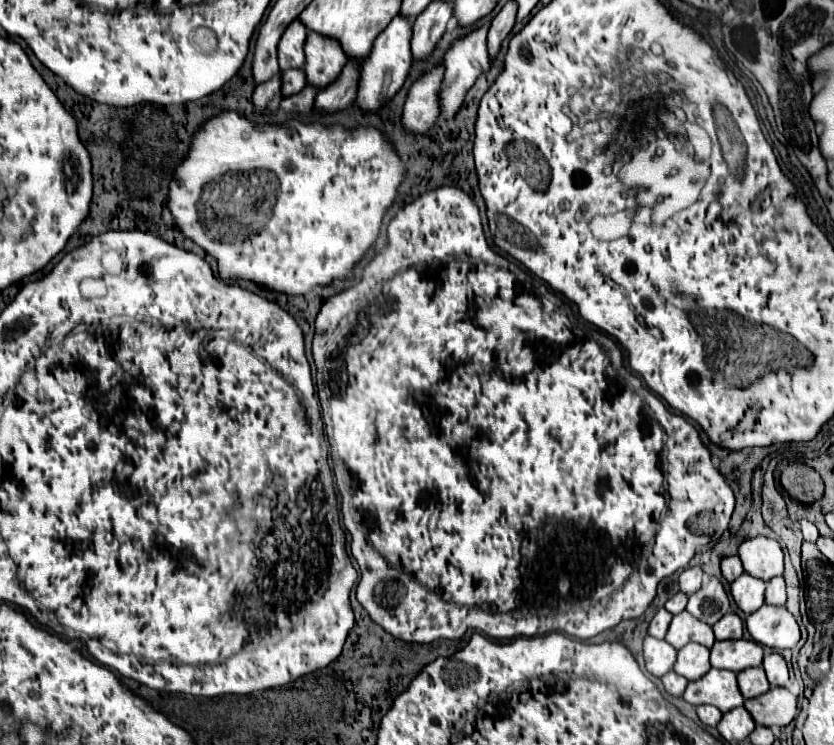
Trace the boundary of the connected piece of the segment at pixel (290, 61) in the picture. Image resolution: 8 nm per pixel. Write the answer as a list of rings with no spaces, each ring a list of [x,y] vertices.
[[[293,20],[285,34],[281,36],[279,42],[279,68],[281,72],[289,70],[289,68],[301,68],[305,62],[305,54],[303,54],[303,44],[307,38],[307,30],[305,26],[301,26],[301,20]]]

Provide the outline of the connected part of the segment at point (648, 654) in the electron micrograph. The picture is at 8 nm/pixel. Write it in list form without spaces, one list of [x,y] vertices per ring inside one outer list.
[[[647,636],[643,642],[643,656],[647,672],[651,672],[653,676],[663,676],[673,668],[677,650],[669,646],[667,640],[657,640],[653,636]]]

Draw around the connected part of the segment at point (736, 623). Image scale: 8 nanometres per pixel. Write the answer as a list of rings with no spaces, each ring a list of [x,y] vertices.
[[[729,612],[713,626],[713,632],[717,640],[737,640],[743,634],[743,622],[735,612]]]

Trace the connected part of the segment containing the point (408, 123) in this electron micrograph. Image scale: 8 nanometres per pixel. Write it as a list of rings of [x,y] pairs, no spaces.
[[[435,64],[427,68],[409,88],[405,108],[403,108],[403,126],[411,132],[427,132],[439,118],[439,88],[445,76],[445,66]]]

